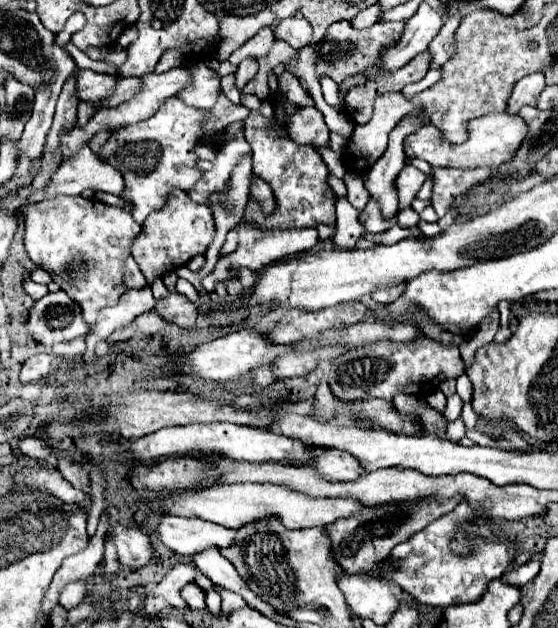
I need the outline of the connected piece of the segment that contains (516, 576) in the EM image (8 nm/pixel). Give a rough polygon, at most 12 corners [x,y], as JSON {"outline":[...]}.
{"outline":[[531,560],[509,570],[501,580],[521,588],[539,574],[539,562]]}

